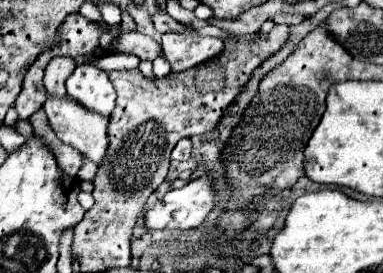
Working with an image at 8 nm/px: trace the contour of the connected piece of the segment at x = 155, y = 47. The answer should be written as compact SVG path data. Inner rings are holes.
M130 31L130 33L122 33L118 35L118 41L114 43L114 47L110 51L120 51L120 53L134 53L140 59L150 59L154 61L156 57L162 55L160 51L160 43L154 41L152 37L146 37L138 31Z

